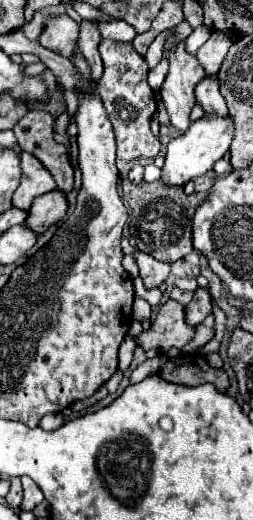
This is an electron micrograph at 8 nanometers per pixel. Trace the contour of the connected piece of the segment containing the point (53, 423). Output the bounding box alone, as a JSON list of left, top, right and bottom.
[39,413,63,429]

